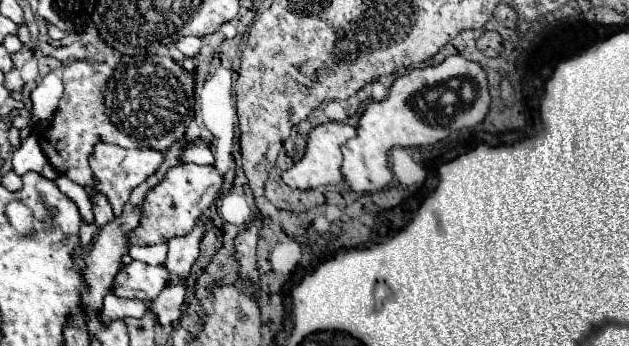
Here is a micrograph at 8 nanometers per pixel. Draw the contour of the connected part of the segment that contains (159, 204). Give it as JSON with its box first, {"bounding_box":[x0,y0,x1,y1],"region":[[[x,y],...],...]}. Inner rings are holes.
{"bounding_box":[127,164,223,246],"region":[[[179,164],[171,166],[161,182],[155,184],[145,194],[141,202],[141,222],[137,228],[127,232],[127,246],[153,246],[169,242],[171,238],[185,236],[193,230],[197,220],[207,212],[213,200],[221,192],[223,178],[217,174],[213,166],[199,166],[199,164]]]}

